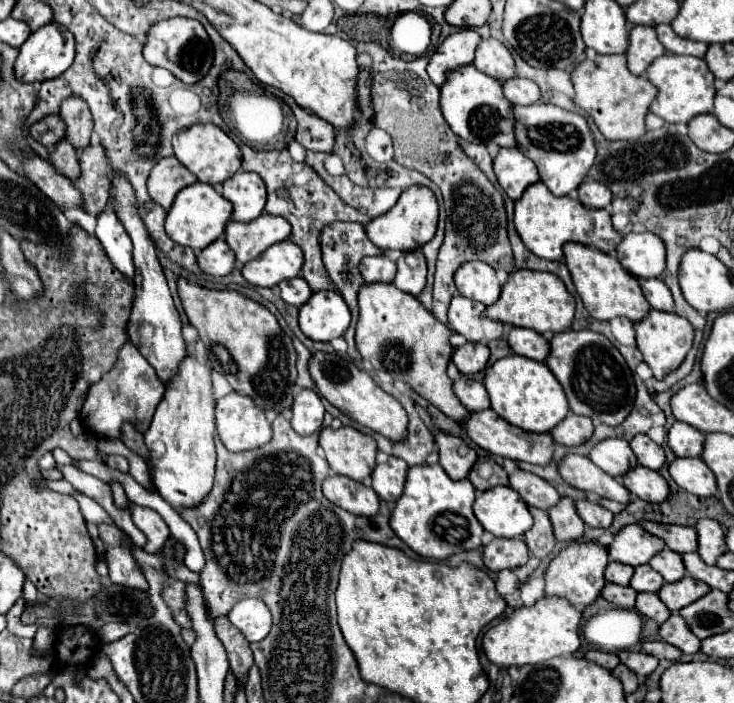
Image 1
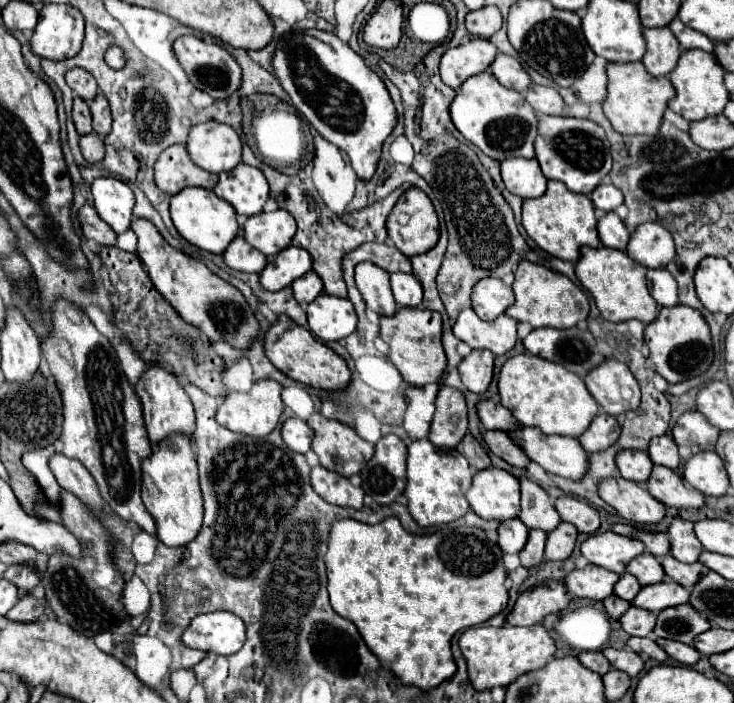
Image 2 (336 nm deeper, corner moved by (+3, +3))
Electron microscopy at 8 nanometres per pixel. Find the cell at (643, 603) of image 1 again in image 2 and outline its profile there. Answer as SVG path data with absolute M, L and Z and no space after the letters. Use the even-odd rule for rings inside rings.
M631 606L621 618L619 618L621 626L625 632L629 632L631 636L651 636L655 622L657 622L657 614L653 612L645 612L643 608L635 608Z

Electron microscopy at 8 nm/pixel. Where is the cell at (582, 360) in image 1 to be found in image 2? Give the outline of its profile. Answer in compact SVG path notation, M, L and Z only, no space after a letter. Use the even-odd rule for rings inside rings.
M605 358L587 376L585 386L599 408L611 416L625 414L639 406L641 392L627 364L617 358Z

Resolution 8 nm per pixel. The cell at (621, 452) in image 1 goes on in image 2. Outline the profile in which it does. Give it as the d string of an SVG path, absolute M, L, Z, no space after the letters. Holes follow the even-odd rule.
M643 450L617 452L615 464L617 464L623 478L633 480L637 484L645 482L649 478L649 474L651 474L651 468L653 468L653 462L651 462L649 454L643 452Z

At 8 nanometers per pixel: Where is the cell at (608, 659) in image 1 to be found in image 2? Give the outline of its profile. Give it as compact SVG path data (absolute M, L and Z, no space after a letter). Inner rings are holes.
M597 650L597 652L581 652L577 658L579 658L579 662L581 662L585 668L597 672L599 676L607 674L607 670L611 668L611 664L607 662L607 658L601 654L601 650Z

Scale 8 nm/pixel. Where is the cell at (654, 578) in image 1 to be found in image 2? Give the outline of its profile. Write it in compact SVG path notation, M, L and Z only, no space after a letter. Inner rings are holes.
M629 572L623 574L623 576L619 578L619 582L615 584L615 594L621 596L623 600L629 600L629 602L639 594L639 590L641 590L639 582L637 582L635 576L631 576Z

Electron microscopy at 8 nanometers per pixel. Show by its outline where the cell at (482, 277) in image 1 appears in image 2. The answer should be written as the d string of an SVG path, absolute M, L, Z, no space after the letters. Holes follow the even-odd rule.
M499 278L479 280L471 294L471 308L483 320L495 320L515 302L513 290L505 286Z

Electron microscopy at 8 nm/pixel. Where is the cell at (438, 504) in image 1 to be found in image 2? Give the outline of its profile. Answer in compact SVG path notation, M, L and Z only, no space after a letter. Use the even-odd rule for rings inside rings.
M417 440L409 446L407 454L407 486L405 498L413 520L421 528L449 524L465 516L471 508L465 498L471 488L473 472L467 460L457 450L437 450L429 440Z

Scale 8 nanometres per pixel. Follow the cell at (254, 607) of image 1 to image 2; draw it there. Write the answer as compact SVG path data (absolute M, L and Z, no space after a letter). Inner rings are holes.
M209 612L197 616L183 632L183 642L189 648L215 652L221 656L235 654L247 640L247 626L233 612Z

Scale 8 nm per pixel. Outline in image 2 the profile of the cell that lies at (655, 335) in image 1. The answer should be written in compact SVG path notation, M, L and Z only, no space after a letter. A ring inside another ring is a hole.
M671 306L661 308L657 318L645 326L645 342L649 346L649 358L655 364L655 370L667 382L681 382L693 376L703 374L713 362L711 334L705 318L689 306Z

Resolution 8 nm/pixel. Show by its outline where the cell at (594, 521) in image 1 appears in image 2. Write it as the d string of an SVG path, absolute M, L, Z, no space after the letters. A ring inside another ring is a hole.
M563 496L563 498L555 500L555 508L557 508L559 516L565 522L575 524L575 528L579 532L593 534L593 532L597 532L597 528L601 524L599 512L591 504L587 504L585 500L579 500L573 496Z

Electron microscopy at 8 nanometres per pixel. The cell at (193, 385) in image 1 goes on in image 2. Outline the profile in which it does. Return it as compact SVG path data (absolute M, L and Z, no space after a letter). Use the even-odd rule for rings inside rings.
M169 436L157 450L141 462L143 502L157 522L157 540L167 546L189 544L201 528L203 494L199 488L199 466L193 452L191 436Z

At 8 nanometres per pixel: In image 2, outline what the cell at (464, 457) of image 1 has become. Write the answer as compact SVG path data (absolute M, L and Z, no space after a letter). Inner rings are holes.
M443 386L437 392L429 442L435 448L453 450L467 434L467 406L461 390Z

